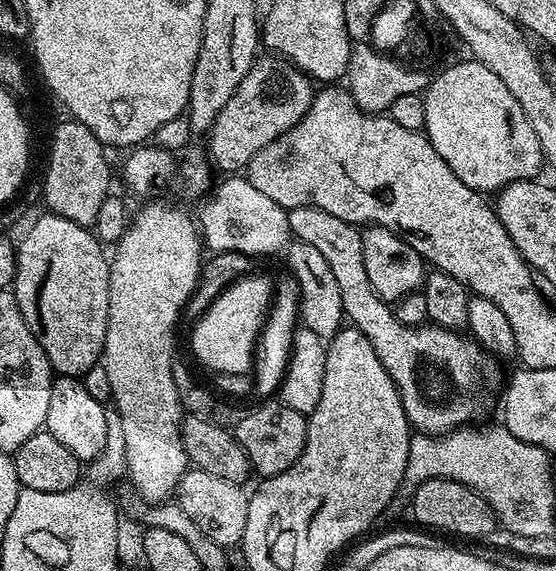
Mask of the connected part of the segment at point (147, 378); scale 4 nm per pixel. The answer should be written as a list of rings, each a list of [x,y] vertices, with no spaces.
[[[149,202],[137,215],[132,215],[109,263],[109,319],[103,365],[111,384],[112,409],[122,418],[128,485],[147,504],[170,501],[176,495],[179,480],[191,466],[181,439],[183,409],[172,376],[173,329],[201,276],[201,250],[203,239],[192,213],[169,202]]]

